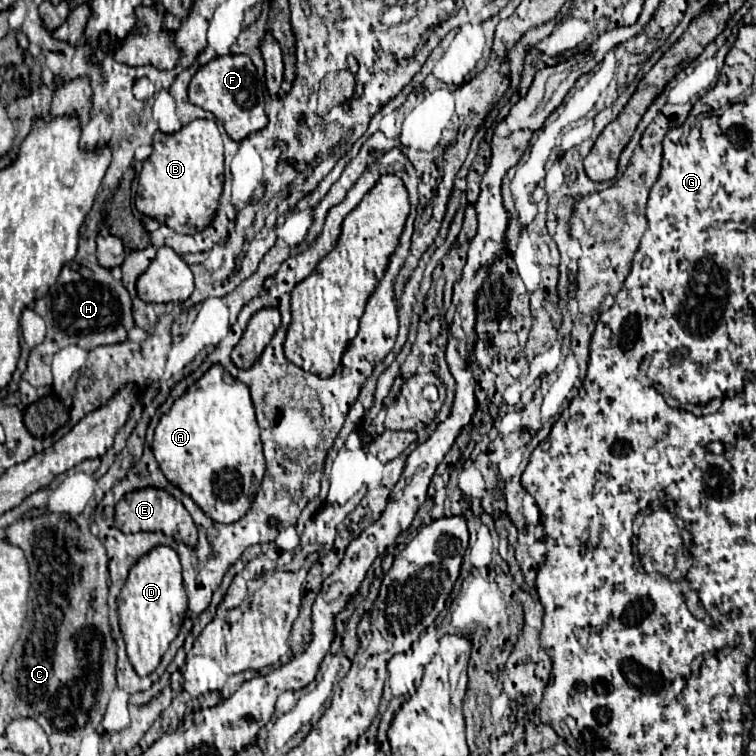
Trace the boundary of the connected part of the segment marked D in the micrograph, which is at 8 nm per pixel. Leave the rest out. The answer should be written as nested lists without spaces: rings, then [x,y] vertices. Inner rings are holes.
[[[155,546],[131,566],[117,598],[117,610],[127,656],[135,672],[139,676],[147,676],[159,666],[161,656],[177,636],[187,610],[185,588],[181,582],[181,562],[173,548]]]

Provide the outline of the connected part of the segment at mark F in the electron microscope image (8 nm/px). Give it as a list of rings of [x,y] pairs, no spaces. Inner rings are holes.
[[[245,54],[217,56],[205,66],[199,66],[189,82],[189,102],[213,112],[215,118],[223,122],[225,132],[237,142],[247,138],[251,132],[263,130],[269,122],[265,114],[263,82],[257,76],[257,68]]]

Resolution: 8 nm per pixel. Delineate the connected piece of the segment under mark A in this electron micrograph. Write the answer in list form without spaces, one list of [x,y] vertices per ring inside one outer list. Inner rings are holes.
[[[211,366],[195,384],[187,388],[181,398],[173,402],[171,410],[161,416],[155,428],[153,454],[163,474],[175,486],[181,486],[181,490],[185,490],[185,494],[189,494],[209,518],[225,524],[241,520],[247,514],[265,474],[263,446],[247,384],[233,378],[223,366]]]

